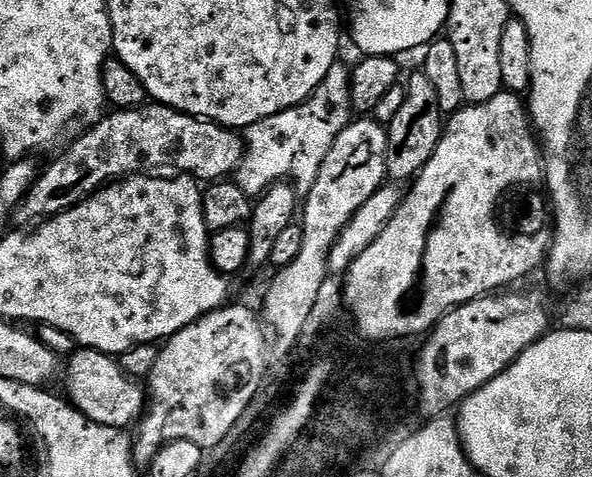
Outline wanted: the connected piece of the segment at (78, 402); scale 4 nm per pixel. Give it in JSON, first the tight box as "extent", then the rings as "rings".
{"extent":[62,347,144,429],"rings":[[[91,347],[76,349],[66,360],[62,375],[70,406],[76,407],[86,419],[97,425],[127,429],[131,421],[133,423],[142,412],[144,388],[121,370],[118,358],[95,351]]]}

